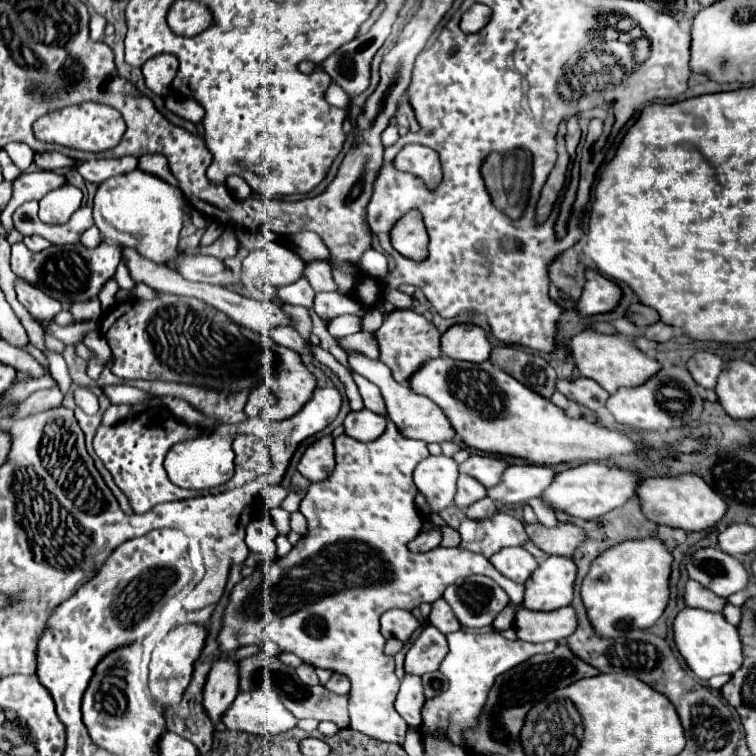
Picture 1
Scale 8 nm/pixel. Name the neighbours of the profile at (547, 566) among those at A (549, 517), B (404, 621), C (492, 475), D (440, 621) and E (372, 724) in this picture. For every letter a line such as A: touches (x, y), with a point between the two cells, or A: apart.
A: apart
B: apart
C: apart
D: apart
E: touches (523, 594)

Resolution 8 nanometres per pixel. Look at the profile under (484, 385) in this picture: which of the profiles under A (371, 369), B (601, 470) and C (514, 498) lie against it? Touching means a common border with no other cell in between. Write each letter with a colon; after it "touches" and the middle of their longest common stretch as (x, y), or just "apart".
A: touches (437, 405)
B: touches (588, 461)
C: touches (539, 464)

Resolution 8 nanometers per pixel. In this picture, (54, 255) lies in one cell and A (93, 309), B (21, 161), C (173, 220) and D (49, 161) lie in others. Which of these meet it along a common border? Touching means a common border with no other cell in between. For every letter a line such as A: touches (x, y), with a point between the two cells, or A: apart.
A: touches (85, 300)
B: apart
C: touches (112, 243)
D: apart

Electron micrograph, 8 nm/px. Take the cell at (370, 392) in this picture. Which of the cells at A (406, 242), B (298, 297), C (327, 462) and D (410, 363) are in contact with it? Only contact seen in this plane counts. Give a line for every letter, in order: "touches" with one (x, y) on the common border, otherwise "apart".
A: apart
B: apart
C: apart
D: apart

